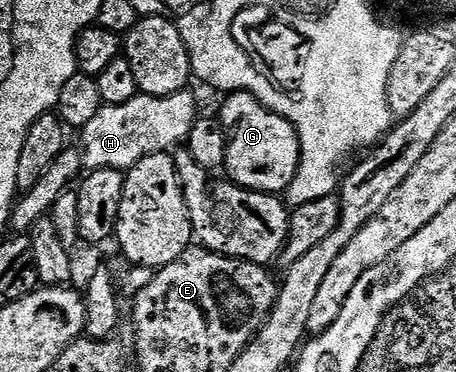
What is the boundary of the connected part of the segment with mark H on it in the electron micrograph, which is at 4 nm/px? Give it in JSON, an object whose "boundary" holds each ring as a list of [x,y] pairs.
{"boundary":[[[188,89],[164,97],[139,93],[128,103],[104,106],[84,130],[81,130],[80,150],[84,156],[84,166],[90,171],[127,171],[146,155],[169,152],[187,140],[198,116],[194,94]]]}

